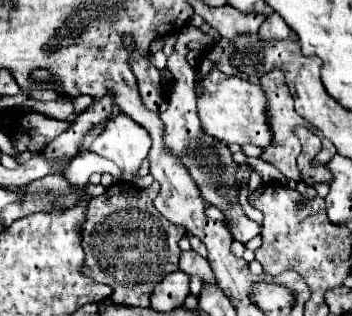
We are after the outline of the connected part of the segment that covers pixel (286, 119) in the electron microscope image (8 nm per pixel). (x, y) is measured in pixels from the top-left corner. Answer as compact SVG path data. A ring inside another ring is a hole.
M272 70L268 74L264 74L260 80L258 80L262 92L266 92L266 98L268 98L268 104L266 104L266 116L270 116L270 130L274 132L274 144L268 144L266 148L262 148L262 154L260 158L276 168L280 168L280 172L284 176L292 176L294 182L302 182L302 176L300 176L300 170L296 168L296 156L300 154L300 142L298 138L294 136L294 126L308 126L310 128L310 122L306 122L302 116L296 114L294 110L294 98L292 94L288 92L286 84L284 84L284 74L280 70Z

